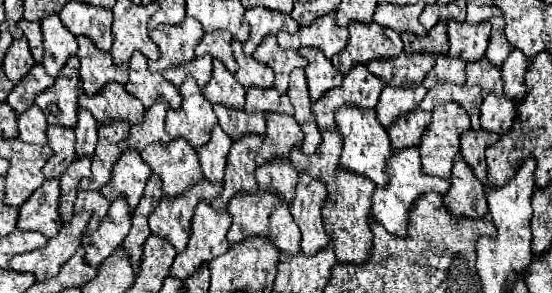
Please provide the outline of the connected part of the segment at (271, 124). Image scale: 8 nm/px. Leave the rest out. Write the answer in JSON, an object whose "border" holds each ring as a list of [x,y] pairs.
{"border":[[[266,114],[266,136],[264,144],[256,156],[256,164],[264,164],[276,156],[288,156],[292,146],[300,146],[304,140],[304,132],[294,120],[294,116],[286,114]]]}

